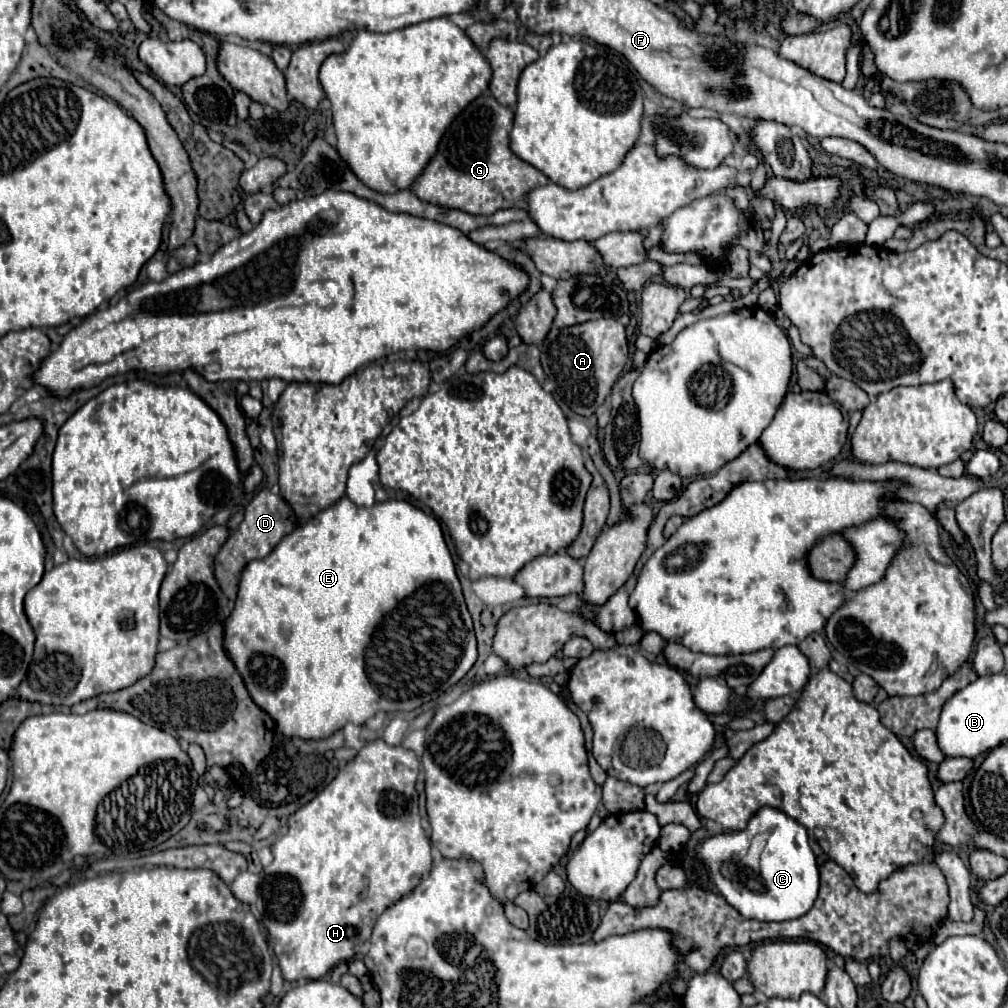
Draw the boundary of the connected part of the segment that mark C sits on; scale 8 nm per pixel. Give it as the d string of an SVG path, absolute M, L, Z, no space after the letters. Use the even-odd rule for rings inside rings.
M762 806L752 814L748 826L736 834L738 834L738 842L742 842L742 850L734 852L732 858L728 858L720 866L722 876L728 878L742 896L744 904L738 904L736 910L744 918L754 918L760 922L782 922L804 916L812 908L820 884L816 856L810 848L806 828L788 814L784 814L782 810L772 806ZM762 832L766 832L768 838L760 854L760 860L758 864L746 864L744 858L750 850L750 842L756 834Z

